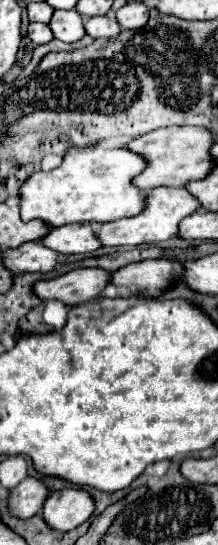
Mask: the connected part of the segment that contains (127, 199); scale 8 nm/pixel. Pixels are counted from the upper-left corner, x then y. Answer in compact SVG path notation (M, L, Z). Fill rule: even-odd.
M72 148L64 162L50 172L36 172L20 186L20 218L44 220L48 226L74 222L112 222L140 214L144 194L132 184L132 178L144 170L142 156L126 148Z

